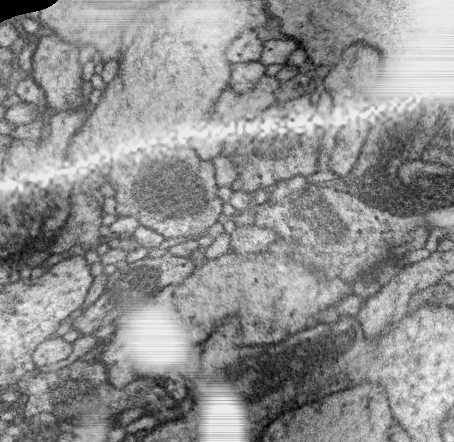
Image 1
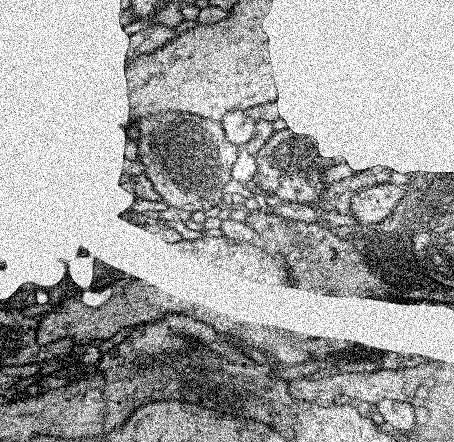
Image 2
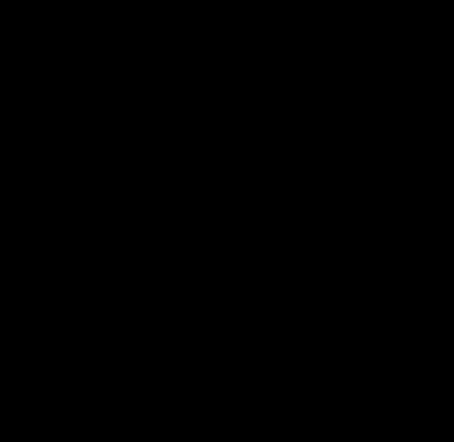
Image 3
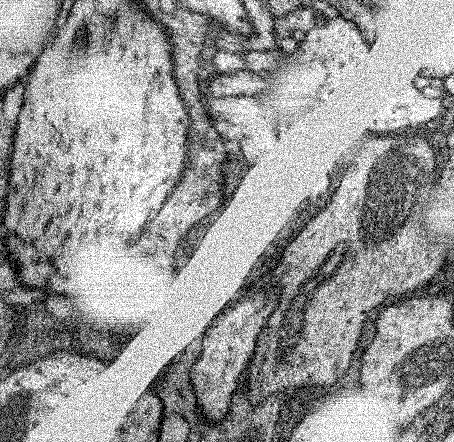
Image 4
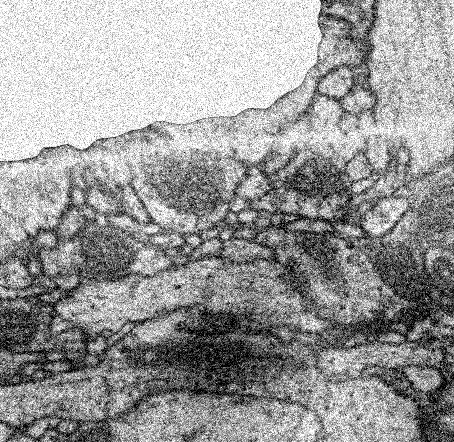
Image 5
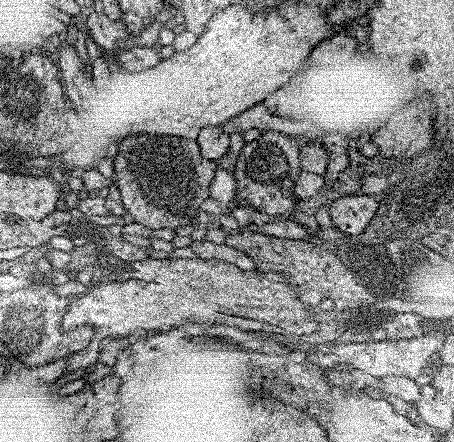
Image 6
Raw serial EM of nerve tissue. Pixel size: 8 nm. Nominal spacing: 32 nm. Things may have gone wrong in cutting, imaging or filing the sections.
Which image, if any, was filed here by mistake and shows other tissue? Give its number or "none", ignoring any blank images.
4

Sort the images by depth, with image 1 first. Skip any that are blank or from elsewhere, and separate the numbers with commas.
1, 5, 2, 6

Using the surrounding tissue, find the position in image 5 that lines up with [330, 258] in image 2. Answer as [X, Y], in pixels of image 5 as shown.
[345, 265]

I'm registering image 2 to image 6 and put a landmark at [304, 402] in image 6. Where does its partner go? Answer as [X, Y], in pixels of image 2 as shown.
[273, 417]

